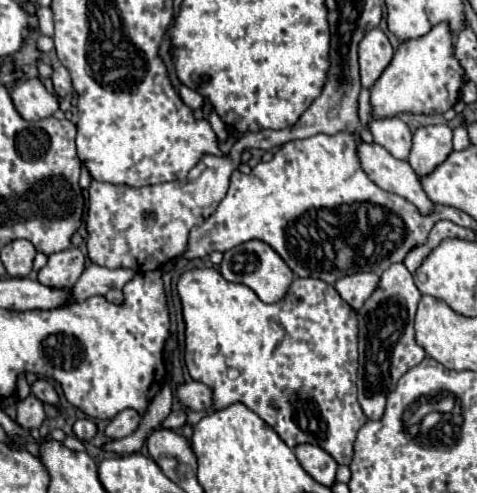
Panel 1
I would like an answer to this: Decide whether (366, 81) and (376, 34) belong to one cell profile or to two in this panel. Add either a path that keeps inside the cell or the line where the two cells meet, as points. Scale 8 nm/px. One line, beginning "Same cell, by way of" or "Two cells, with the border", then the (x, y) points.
Same cell, by way of (367, 80), (371, 57)

